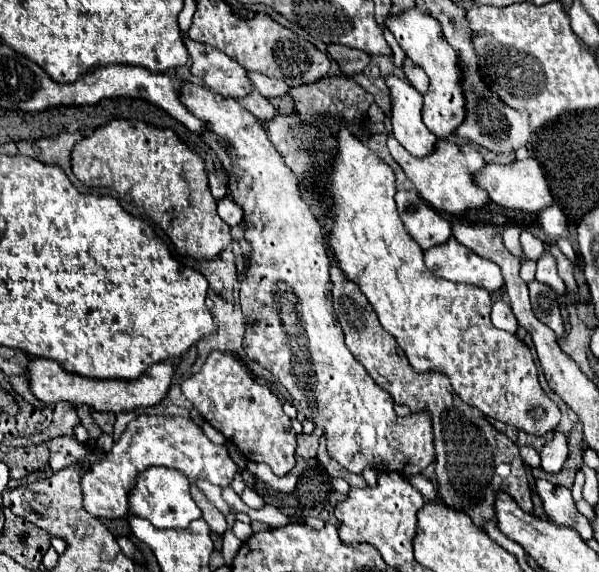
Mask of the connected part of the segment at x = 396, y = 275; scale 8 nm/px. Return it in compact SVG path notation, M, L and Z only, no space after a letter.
M342 127L338 135L338 157L334 161L332 173L322 179L316 179L314 191L306 191L304 187L300 187L300 193L302 193L302 199L310 205L318 221L324 217L324 213L328 213L320 205L322 195L332 199L330 211L334 217L334 225L330 229L330 249L336 261L340 263L340 269L344 271L344 275L358 285L362 281L360 289L368 297L370 305L374 307L380 319L380 325L398 341L398 345L404 349L410 365L416 371L422 373L422 371L438 369L446 373L450 377L450 383L456 395L460 395L464 403L480 409L488 419L502 421L520 431L526 431L532 435L546 435L560 423L558 405L540 387L538 371L536 371L536 363L534 363L530 347L516 335L496 329L492 325L490 293L478 285L462 285L462 283L444 281L442 277L426 269L420 245L412 241L412 237L406 233L398 217L396 203L394 203L394 195L396 195L394 173L364 143L360 143Z

